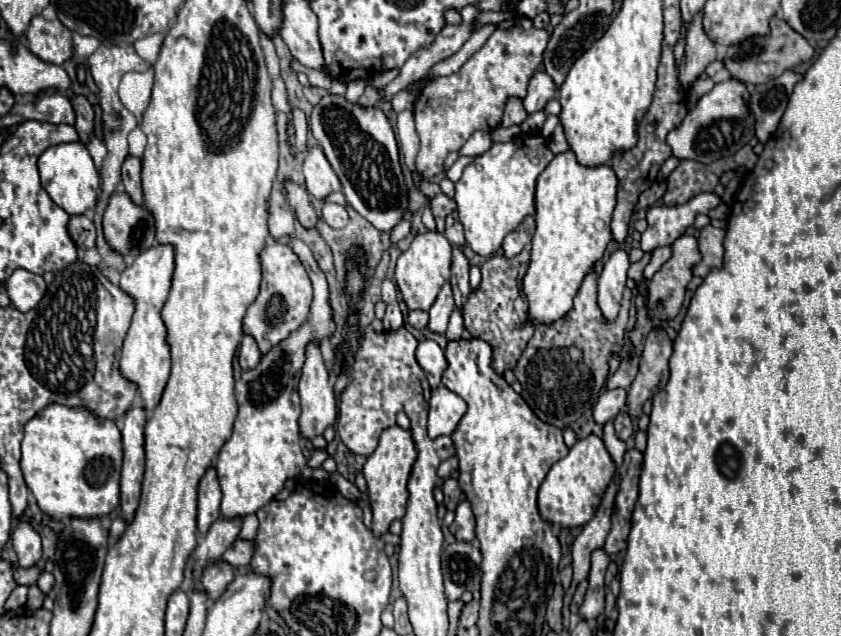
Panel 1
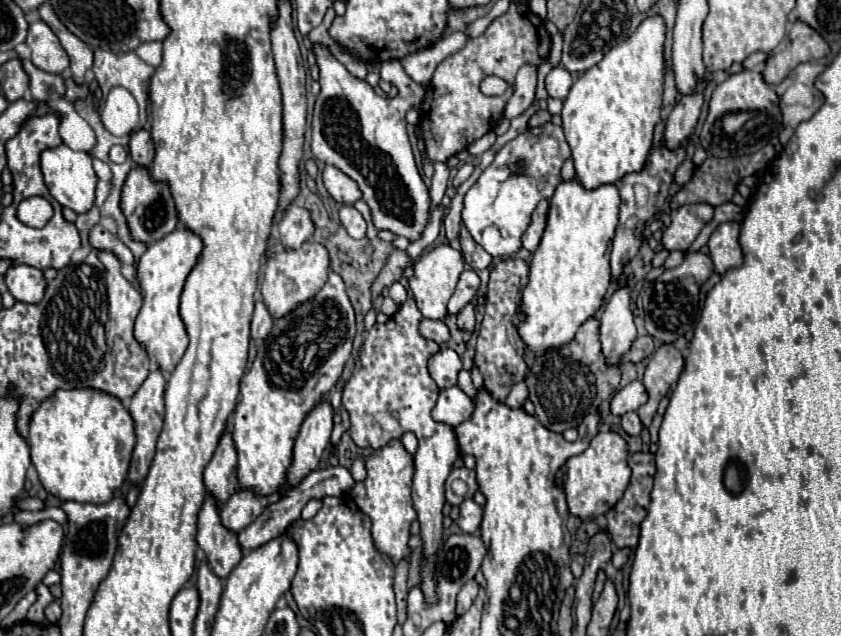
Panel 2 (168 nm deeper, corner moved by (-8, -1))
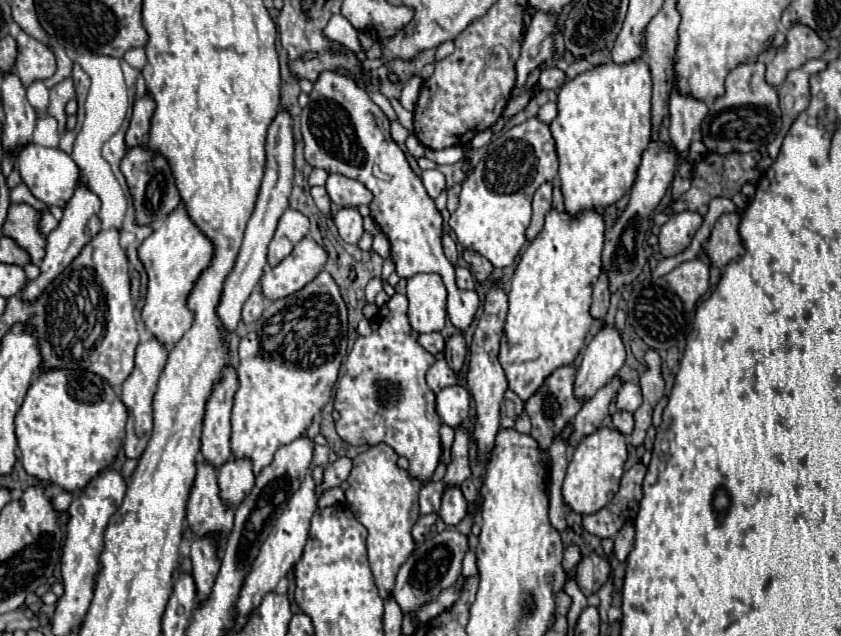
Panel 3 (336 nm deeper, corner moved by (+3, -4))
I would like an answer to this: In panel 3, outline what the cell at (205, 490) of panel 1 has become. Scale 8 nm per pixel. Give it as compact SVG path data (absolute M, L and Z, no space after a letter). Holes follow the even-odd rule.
M227 366L223 370L221 382L215 384L207 406L205 406L205 418L203 418L203 436L201 436L201 454L205 462L209 462L213 468L223 466L227 460L231 460L231 406L233 396L237 390L237 378L235 370Z

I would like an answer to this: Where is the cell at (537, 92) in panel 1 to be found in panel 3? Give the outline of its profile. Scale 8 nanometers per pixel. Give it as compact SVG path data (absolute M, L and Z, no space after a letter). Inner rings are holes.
M545 68L539 76L539 86L543 90L555 90L561 88L561 84L565 82L565 72L561 72L559 68Z

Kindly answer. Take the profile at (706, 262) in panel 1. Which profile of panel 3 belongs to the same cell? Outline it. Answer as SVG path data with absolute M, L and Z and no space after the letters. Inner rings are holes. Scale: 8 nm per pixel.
M739 214L721 216L711 230L709 240L703 244L703 250L715 268L725 268L729 262L739 260L745 254L737 226L739 226Z

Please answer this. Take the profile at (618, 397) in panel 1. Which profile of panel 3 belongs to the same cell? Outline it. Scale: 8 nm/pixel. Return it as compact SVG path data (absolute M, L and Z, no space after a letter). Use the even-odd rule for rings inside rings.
M625 382L617 396L615 396L615 406L617 410L627 410L627 412L635 412L639 406L641 406L641 388L639 384L633 384L633 382Z

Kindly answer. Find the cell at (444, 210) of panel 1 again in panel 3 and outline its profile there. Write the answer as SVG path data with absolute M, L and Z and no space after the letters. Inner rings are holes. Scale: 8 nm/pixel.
M449 234L443 236L443 250L445 250L445 256L455 264L457 258L459 258L459 252L457 252L457 244L455 244L455 240L453 240Z

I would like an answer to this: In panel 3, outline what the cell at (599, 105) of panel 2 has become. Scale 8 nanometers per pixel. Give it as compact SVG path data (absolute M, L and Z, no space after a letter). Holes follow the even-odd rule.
M643 58L625 64L605 62L567 80L557 98L557 118L551 122L551 134L559 156L559 182L565 198L565 210L577 214L585 208L603 208L615 204L635 182L641 154L651 138L651 72Z

